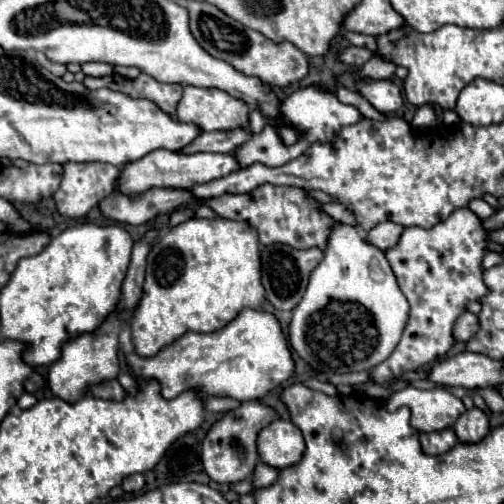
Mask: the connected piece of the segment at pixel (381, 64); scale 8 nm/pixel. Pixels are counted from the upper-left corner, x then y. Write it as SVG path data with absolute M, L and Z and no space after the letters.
M374 55L374 57L360 69L360 73L366 75L366 77L370 77L370 79L386 79L386 77L390 77L390 75L394 73L394 69L396 69L396 67L394 67L390 61L382 59L380 55Z

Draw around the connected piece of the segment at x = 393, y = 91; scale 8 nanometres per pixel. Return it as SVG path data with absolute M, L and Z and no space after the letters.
M372 81L372 83L358 83L360 93L380 111L380 113L396 113L402 107L402 93L390 81Z

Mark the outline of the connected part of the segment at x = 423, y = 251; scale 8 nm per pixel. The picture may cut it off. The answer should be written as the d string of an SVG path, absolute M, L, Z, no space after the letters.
M456 209L446 221L430 229L406 227L398 243L384 251L398 285L410 303L410 315L392 355L370 371L374 383L390 387L404 373L416 371L450 351L456 343L454 323L470 301L482 299L490 291L482 279L482 259L490 243L488 235L490 231L482 225L478 215L470 209Z

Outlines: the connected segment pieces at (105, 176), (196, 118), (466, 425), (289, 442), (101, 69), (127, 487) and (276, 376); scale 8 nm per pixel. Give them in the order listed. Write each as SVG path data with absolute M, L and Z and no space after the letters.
M64 163L64 179L54 193L60 215L84 217L114 191L120 169L110 163Z
M184 87L176 115L182 123L194 123L202 131L230 131L250 125L250 107L220 89Z
M478 407L468 409L468 411L464 411L456 419L456 423L454 423L452 429L454 429L454 433L458 435L460 441L464 441L464 443L476 443L478 439L482 439L482 435L486 435L490 431L490 427L488 427L488 415L482 409L478 409Z
M276 419L258 433L258 453L270 467L290 467L302 459L304 437L292 421Z
M84 63L82 71L84 75L90 75L90 77L104 77L104 75L110 75L114 67L108 63Z
M142 473L128 475L128 477L122 481L122 489L124 489L126 493L136 493L136 491L142 491L142 489L144 489L144 475L142 475Z
M242 309L232 323L214 333L188 331L154 357L146 359L136 353L126 353L124 357L140 381L156 379L160 383L164 399L174 399L192 389L202 399L214 395L230 397L240 403L252 401L284 383L294 371L294 361L280 323L272 313L262 309Z

